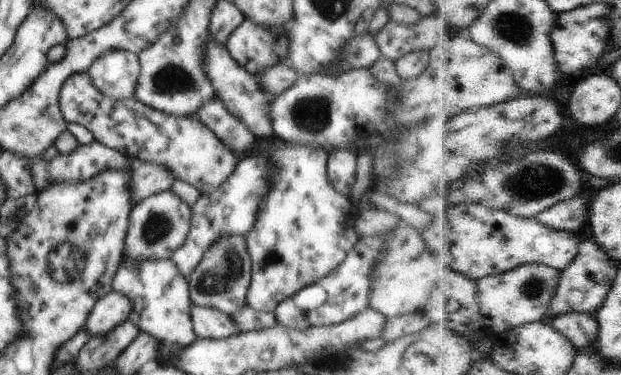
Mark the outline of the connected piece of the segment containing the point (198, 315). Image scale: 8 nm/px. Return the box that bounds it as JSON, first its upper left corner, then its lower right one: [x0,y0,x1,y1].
[190,304,240,339]

